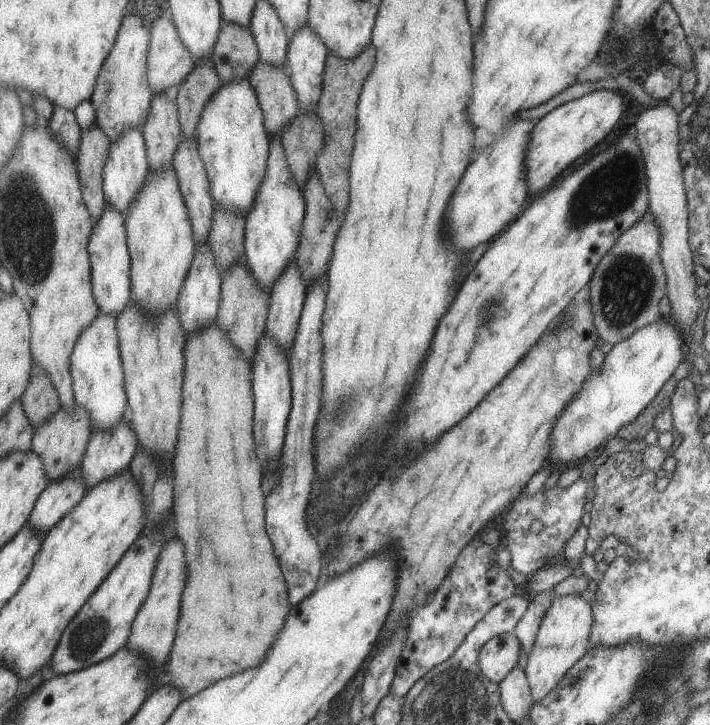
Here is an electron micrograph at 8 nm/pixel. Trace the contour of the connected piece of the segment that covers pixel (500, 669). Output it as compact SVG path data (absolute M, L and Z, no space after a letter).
M500 633L487 640L479 649L477 662L481 674L498 684L517 664L521 646L517 637L511 633Z

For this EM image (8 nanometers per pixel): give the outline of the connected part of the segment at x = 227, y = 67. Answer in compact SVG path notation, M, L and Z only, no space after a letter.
M222 22L217 40L209 56L220 84L233 78L247 77L259 60L253 37L248 27Z

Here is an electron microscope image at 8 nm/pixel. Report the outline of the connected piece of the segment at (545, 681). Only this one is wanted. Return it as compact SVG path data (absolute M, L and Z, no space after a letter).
M581 595L554 596L538 626L533 646L527 652L525 674L533 703L555 688L561 676L571 668L590 646L589 633L593 618L590 605Z

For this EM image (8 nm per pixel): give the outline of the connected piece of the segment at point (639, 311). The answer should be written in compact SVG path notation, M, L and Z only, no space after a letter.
M647 210L601 256L587 282L593 326L599 342L607 342L613 346L639 328L660 319L658 304L663 296L667 296L667 280L659 252L659 230L653 214Z

